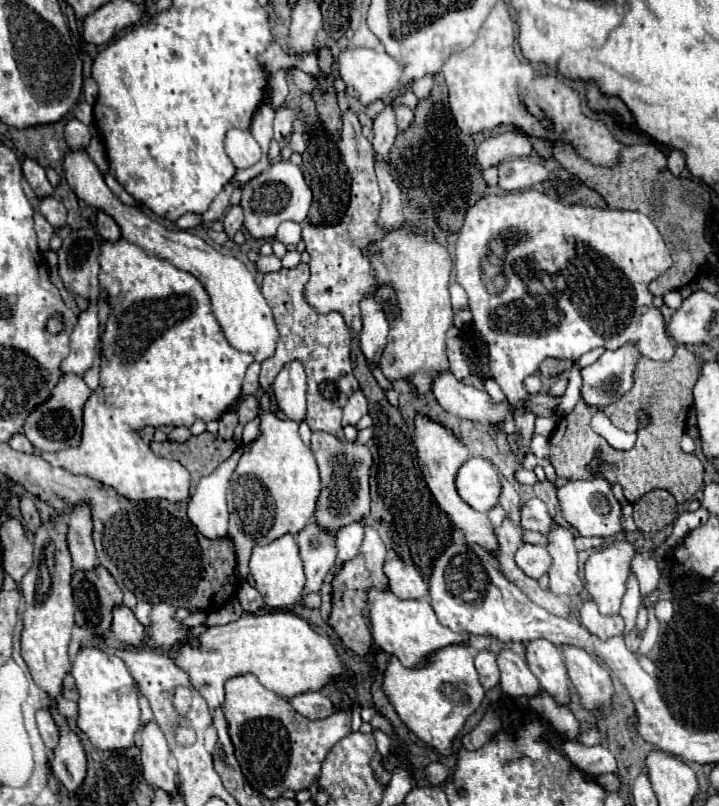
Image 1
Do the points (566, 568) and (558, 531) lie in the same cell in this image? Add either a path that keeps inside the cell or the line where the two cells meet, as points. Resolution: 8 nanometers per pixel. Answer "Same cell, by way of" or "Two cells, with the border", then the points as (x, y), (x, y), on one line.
Same cell, by way of (564, 550)

